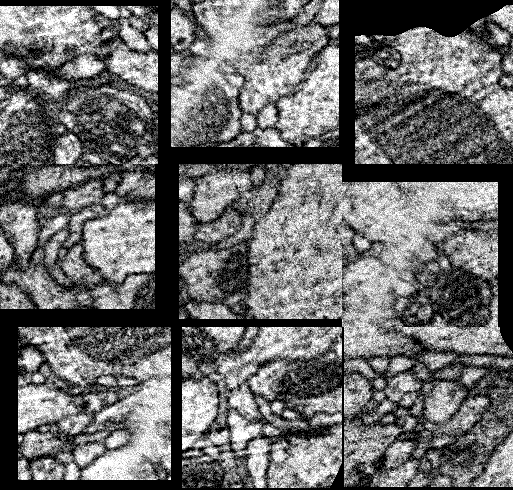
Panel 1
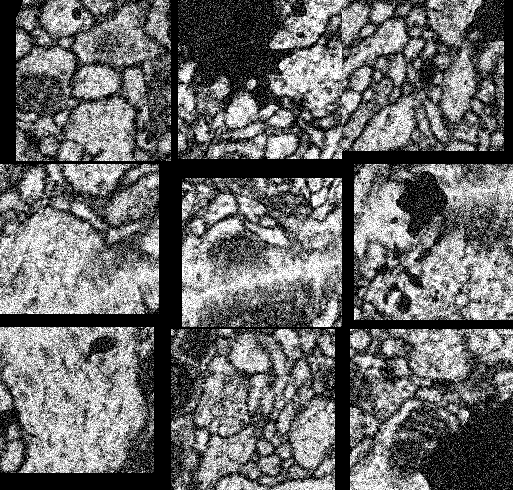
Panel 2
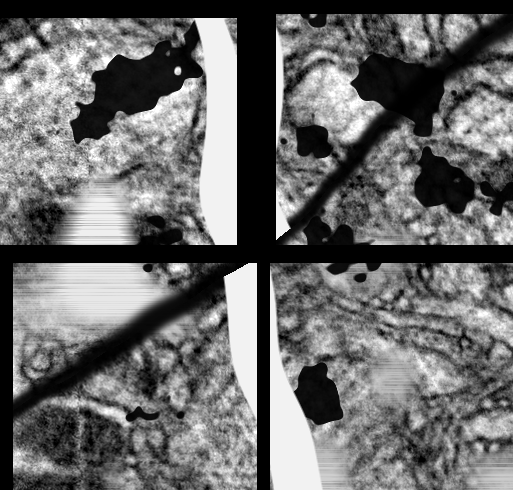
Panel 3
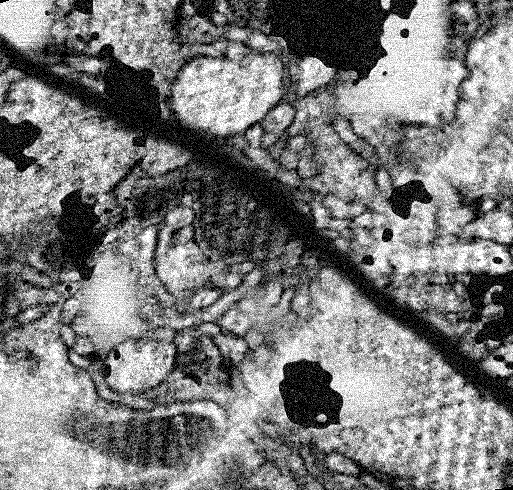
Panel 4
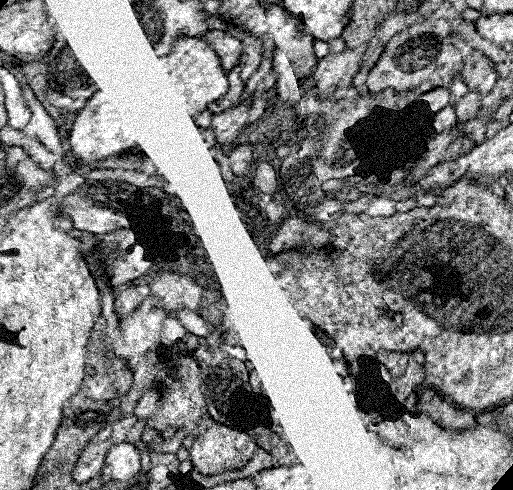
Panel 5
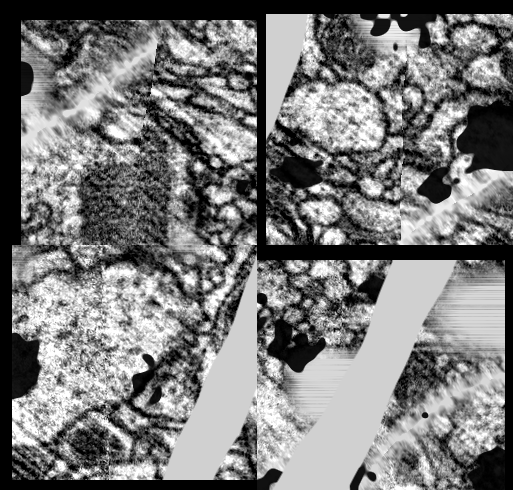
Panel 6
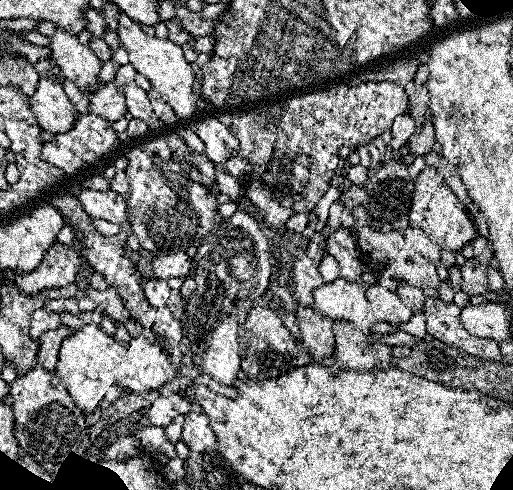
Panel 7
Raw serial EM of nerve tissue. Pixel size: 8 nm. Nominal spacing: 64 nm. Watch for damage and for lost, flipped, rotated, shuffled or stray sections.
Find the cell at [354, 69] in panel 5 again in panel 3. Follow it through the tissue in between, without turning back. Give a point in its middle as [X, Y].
[396, 206]

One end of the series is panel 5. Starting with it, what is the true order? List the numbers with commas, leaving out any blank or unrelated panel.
5, 1, 7, 6, 2, 3, 4

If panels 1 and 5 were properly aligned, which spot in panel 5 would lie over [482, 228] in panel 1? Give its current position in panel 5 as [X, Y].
[229, 473]

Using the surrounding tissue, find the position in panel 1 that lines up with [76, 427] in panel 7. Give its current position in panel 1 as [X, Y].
[195, 458]

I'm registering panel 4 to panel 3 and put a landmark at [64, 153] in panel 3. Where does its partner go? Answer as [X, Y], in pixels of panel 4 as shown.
[69, 175]

